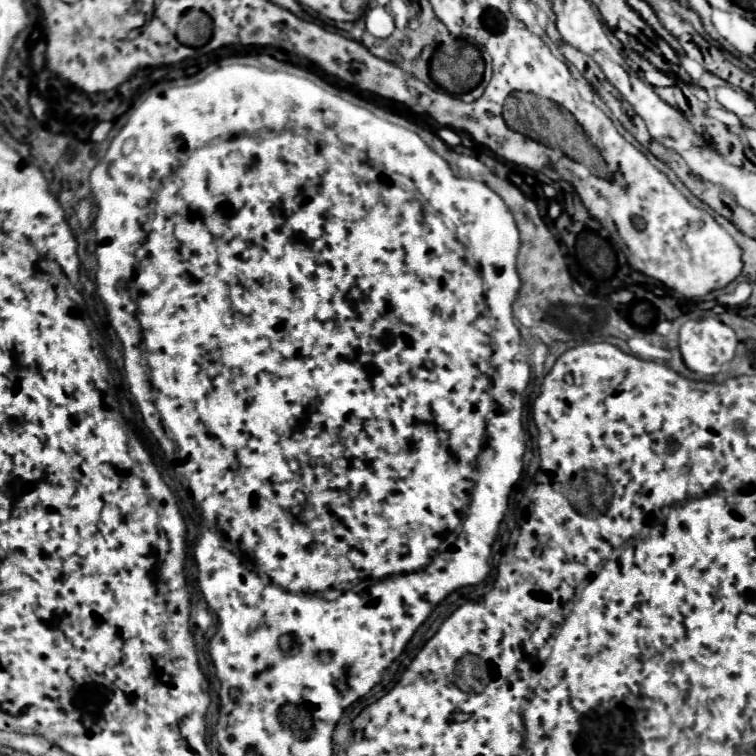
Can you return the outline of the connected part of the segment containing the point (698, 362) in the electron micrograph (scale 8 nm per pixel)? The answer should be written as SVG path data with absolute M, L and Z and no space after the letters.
M705 317L687 321L679 331L679 349L685 365L699 375L717 375L737 349L737 337L725 323Z

